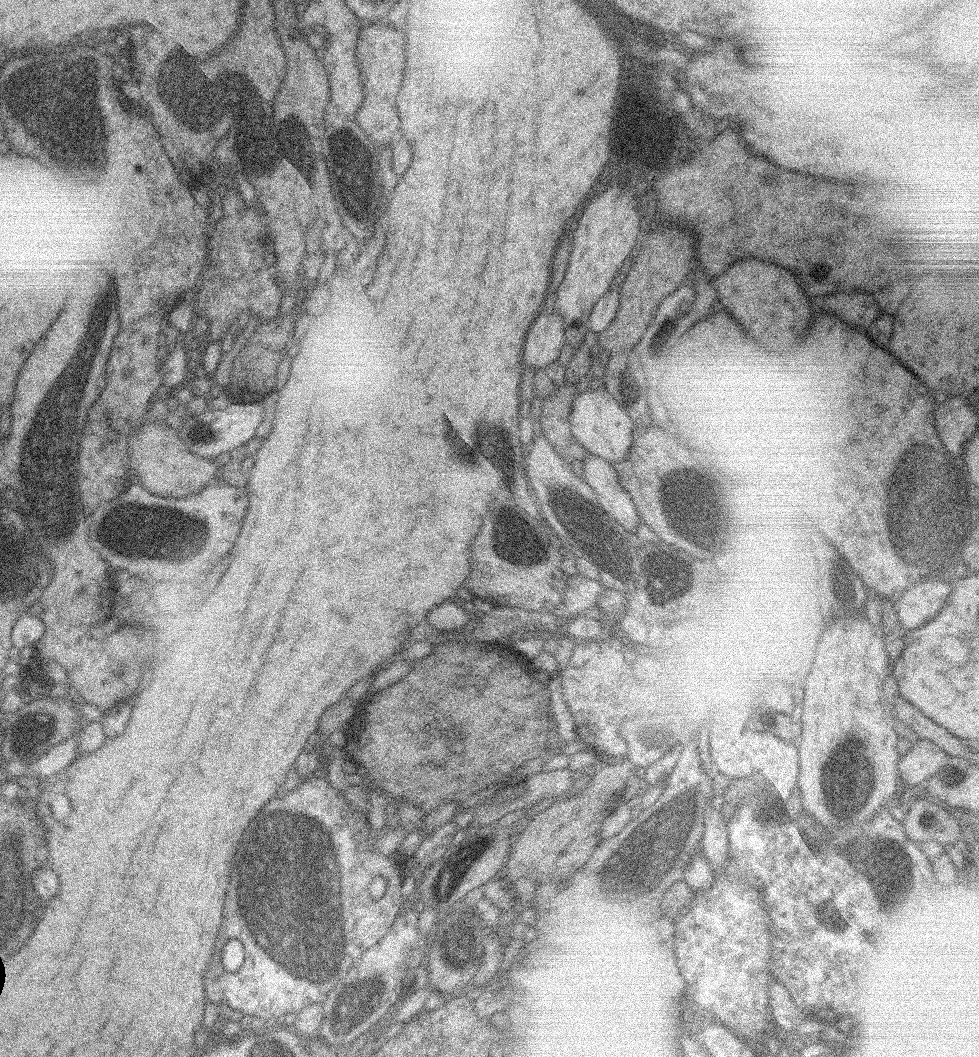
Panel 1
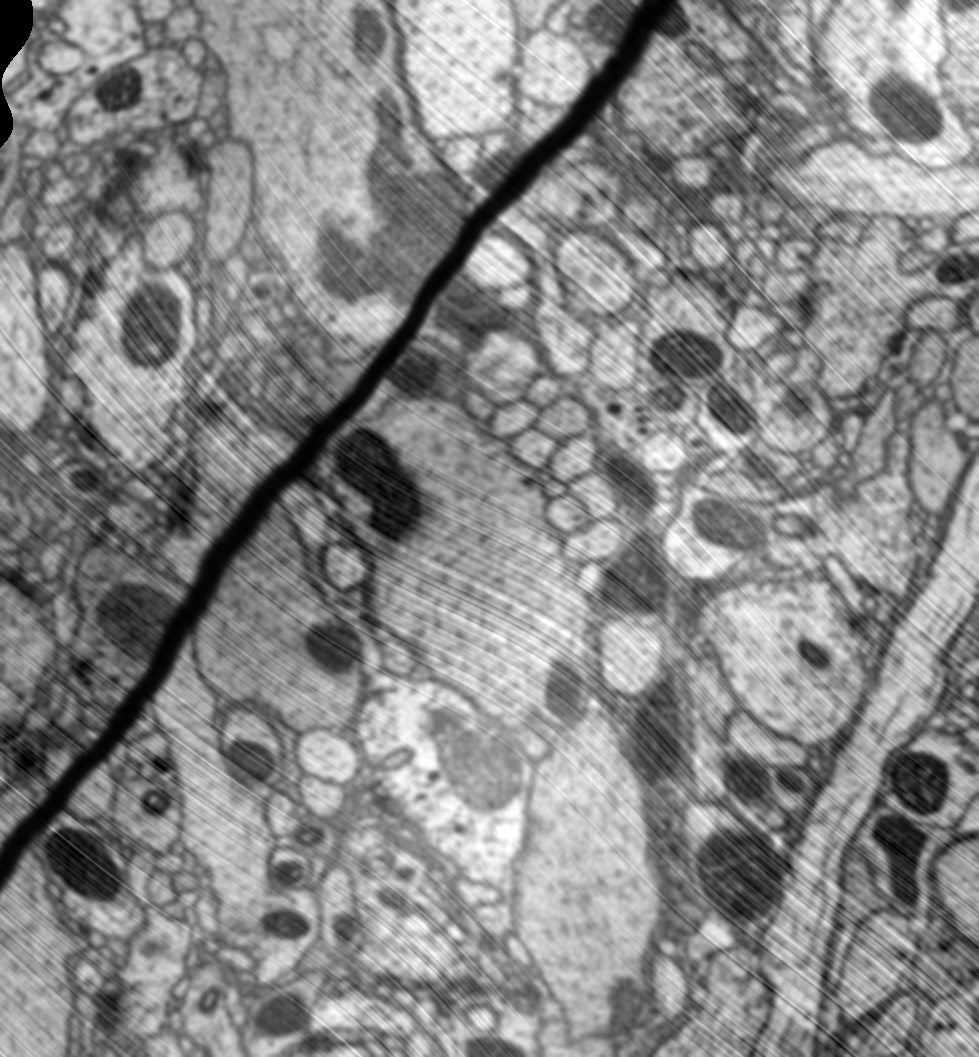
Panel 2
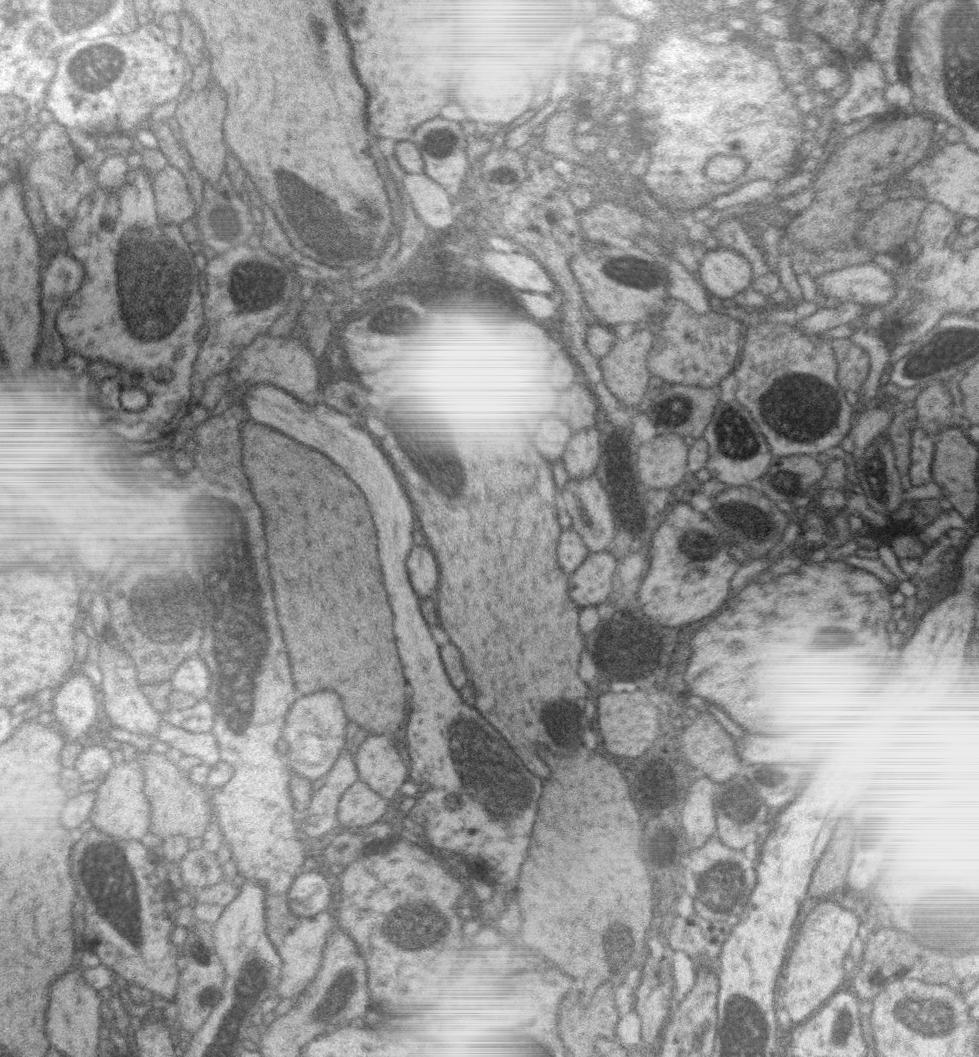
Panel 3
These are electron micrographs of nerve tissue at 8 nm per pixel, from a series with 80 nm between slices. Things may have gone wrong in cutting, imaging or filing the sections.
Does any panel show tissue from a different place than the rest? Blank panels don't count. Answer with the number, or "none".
1

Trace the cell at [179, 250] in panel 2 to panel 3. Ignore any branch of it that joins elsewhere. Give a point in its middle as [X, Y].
[173, 202]

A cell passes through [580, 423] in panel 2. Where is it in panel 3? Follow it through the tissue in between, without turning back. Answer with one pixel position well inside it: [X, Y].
[577, 408]

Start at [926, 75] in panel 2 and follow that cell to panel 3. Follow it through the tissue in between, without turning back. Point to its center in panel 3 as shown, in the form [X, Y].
[954, 51]

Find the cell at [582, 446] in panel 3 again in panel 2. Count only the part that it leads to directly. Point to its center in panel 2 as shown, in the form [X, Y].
[573, 460]

